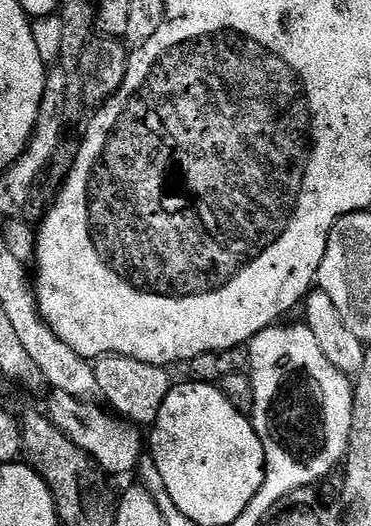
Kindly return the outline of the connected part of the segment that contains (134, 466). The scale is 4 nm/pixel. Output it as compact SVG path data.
M53 390L49 404L46 408L47 417L52 420L56 427L76 444L83 448L94 463L104 472L107 471L115 476L121 476L138 469L145 452L145 438L143 438L134 423L113 415L110 411L105 412L91 400L84 400L67 395L67 392Z

